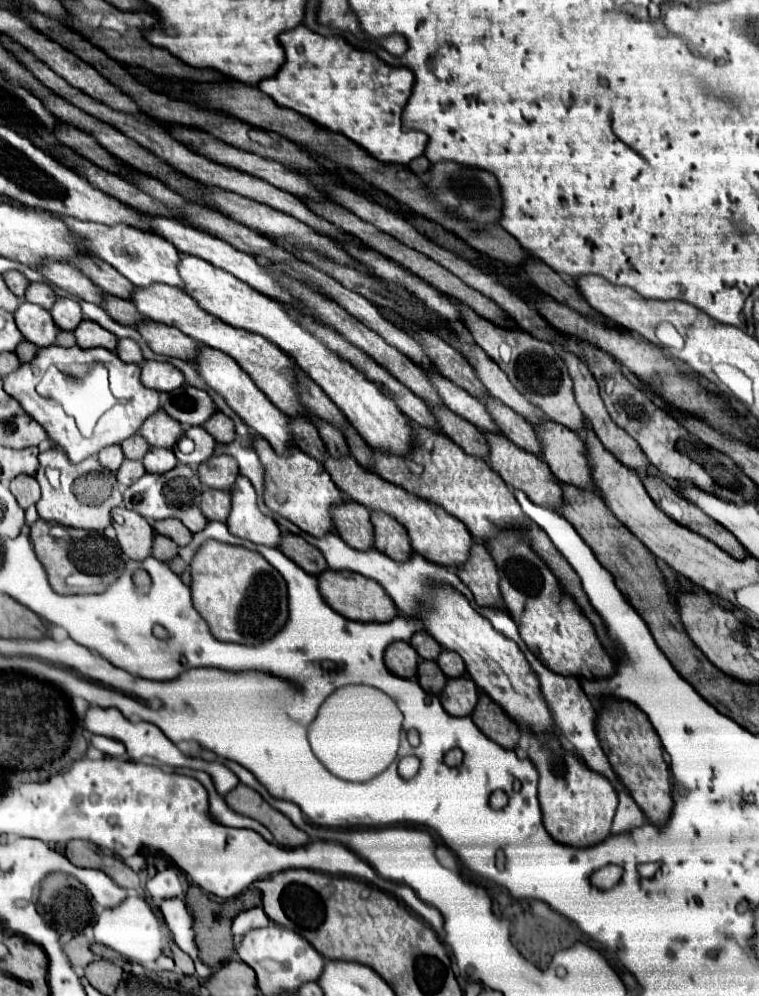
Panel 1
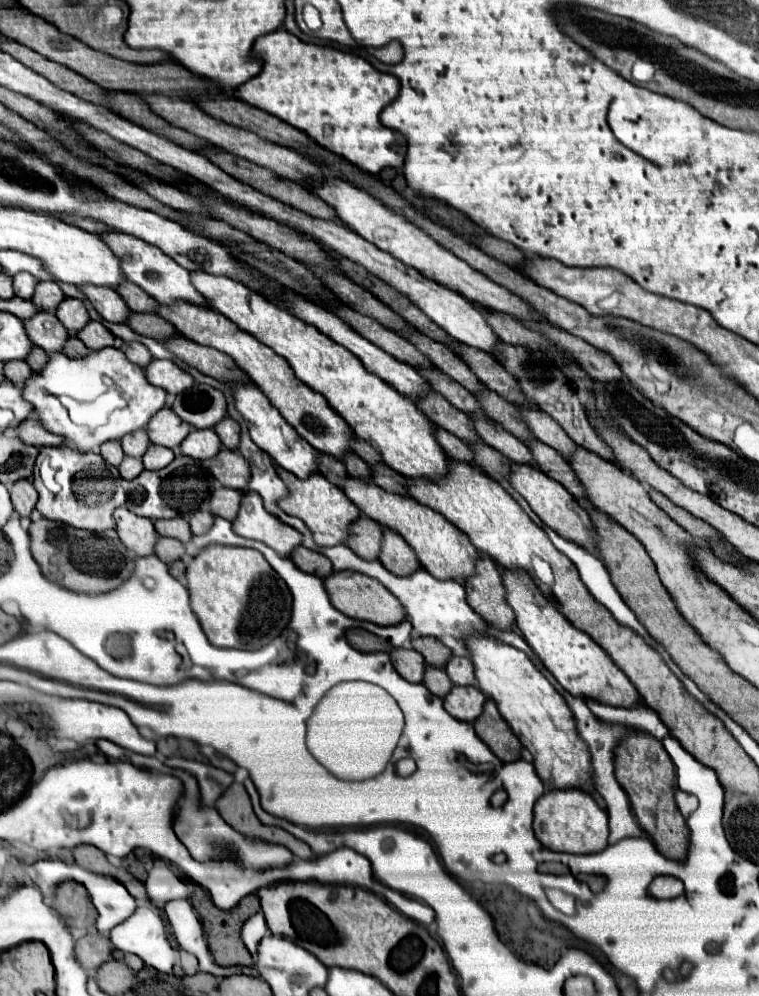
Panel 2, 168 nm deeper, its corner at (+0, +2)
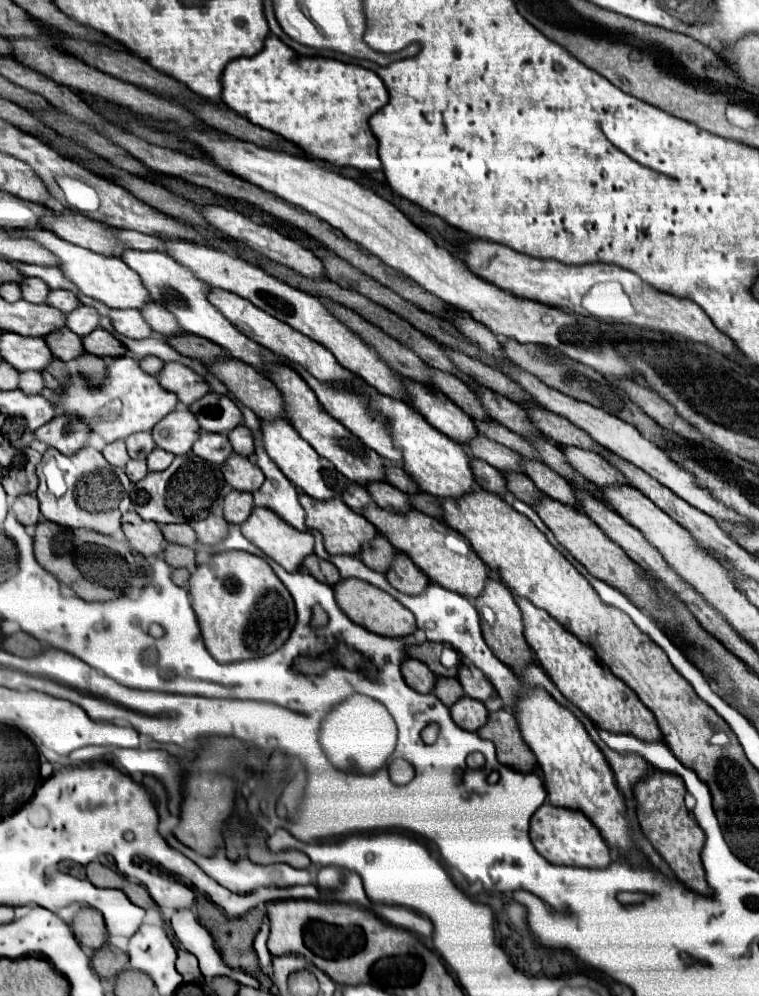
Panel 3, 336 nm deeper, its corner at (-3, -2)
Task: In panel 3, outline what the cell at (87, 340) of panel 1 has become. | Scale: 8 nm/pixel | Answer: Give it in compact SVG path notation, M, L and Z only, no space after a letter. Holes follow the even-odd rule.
M96 328L88 336L84 336L84 350L94 356L100 356L100 358L104 358L104 356L118 358L118 356L126 354L126 346L104 328Z

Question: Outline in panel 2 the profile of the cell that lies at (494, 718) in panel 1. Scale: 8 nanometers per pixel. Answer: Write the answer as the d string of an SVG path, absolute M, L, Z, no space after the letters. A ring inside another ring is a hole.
M487 700L483 706L483 716L473 722L477 736L491 748L491 752L503 760L503 762L513 762L521 758L521 742L519 738L511 732L507 722L501 718L497 706L493 700Z

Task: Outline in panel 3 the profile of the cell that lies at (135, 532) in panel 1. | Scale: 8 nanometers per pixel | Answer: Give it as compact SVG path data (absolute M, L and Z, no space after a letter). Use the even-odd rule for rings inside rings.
M126 512L122 516L122 530L124 530L126 540L130 542L132 550L136 550L142 556L160 554L166 546L160 526L154 522L142 520L136 512Z

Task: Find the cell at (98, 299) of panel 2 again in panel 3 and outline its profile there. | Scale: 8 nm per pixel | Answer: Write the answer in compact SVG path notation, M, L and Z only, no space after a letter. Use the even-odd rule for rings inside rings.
M110 310L108 314L112 318L112 324L116 328L116 332L124 334L126 338L150 338L152 336L152 328L146 324L146 320L142 318L140 312L134 310Z

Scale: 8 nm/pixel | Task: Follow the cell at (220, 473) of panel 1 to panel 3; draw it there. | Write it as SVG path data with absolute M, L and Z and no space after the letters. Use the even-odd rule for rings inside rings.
M232 454L224 464L224 478L226 482L242 492L254 492L262 486L264 474L262 470L250 460L240 454Z

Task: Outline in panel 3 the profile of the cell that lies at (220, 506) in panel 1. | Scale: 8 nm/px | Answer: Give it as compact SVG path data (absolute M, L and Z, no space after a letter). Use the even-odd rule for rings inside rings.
M232 490L224 498L224 518L230 524L242 524L250 516L252 508L254 508L254 500L252 500L250 492Z

